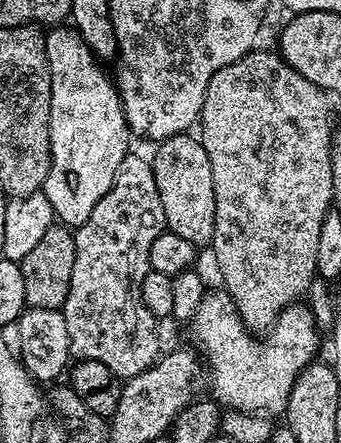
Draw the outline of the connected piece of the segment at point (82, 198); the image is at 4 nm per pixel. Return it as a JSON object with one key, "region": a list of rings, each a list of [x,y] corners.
{"region":[[[53,27],[44,38],[51,75],[51,163],[43,191],[51,203],[54,218],[66,227],[76,227],[95,211],[95,203],[111,191],[119,163],[130,156],[131,134],[116,84],[97,66],[99,58],[83,43],[77,30]]]}

